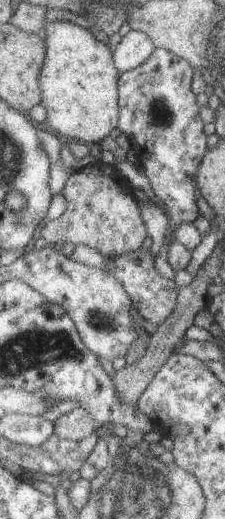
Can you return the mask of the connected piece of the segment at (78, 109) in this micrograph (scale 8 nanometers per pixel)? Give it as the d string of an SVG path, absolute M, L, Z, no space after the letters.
M47 22L47 57L41 70L42 105L46 108L45 126L74 141L92 145L104 140L119 126L121 108L119 81L121 71L116 66L112 50L94 33L74 22Z

